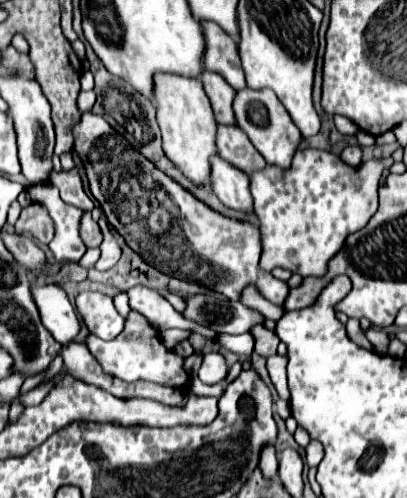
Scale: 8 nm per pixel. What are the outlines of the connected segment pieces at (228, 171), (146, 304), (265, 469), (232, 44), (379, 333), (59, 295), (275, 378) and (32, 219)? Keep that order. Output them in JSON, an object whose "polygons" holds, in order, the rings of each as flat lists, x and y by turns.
{"polygons":[[[212,155,210,159,210,187,226,207,252,213,248,175,218,155]],[[136,285,128,291,128,297,130,297,130,307,136,309,138,313,142,313,158,331,178,327,178,329,189,330,192,334,200,333,211,345,208,347,209,351,221,351,222,347,215,340,217,332,184,319,180,313,176,313,176,309,158,291,144,287,144,285]],[[266,445,266,449,260,451,260,469,266,477,274,477,276,475,276,467,278,467,278,455,274,451,272,445]],[[200,21,200,25,206,43,202,65,208,71,220,73,234,89,244,89,246,83,240,67,240,57,236,55,236,41,212,21]],[[368,327,368,329,366,329,366,337,368,337,368,341,376,347,378,353,388,353,388,335,386,335,382,329]],[[38,281,30,283,30,291,44,327,62,345,70,343,80,331,80,321,72,303,64,301,66,291,60,285,42,285]],[[272,355,266,359,266,367,268,367,268,373,270,373,270,379,280,395,280,399,288,401,290,399,290,393,288,393,288,385,286,385,286,379,284,379,284,367,286,367,286,357,280,357,280,355]],[[30,203,28,207,22,209,18,221,16,221,16,233,30,233,34,239,40,243,50,243,48,239,48,229,52,227,52,221,48,217,48,211,40,203]]]}

